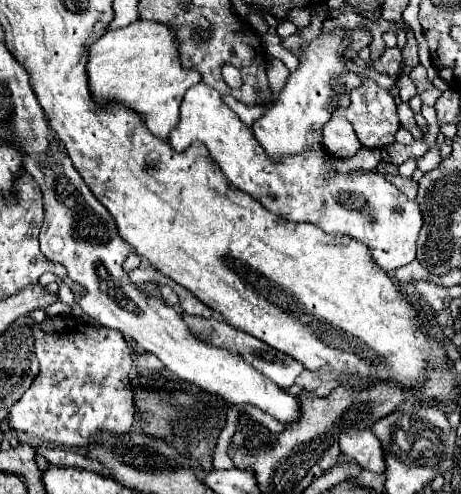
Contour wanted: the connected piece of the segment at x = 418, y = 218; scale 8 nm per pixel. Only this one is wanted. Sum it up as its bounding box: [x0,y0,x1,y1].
[167,83,423,273]

